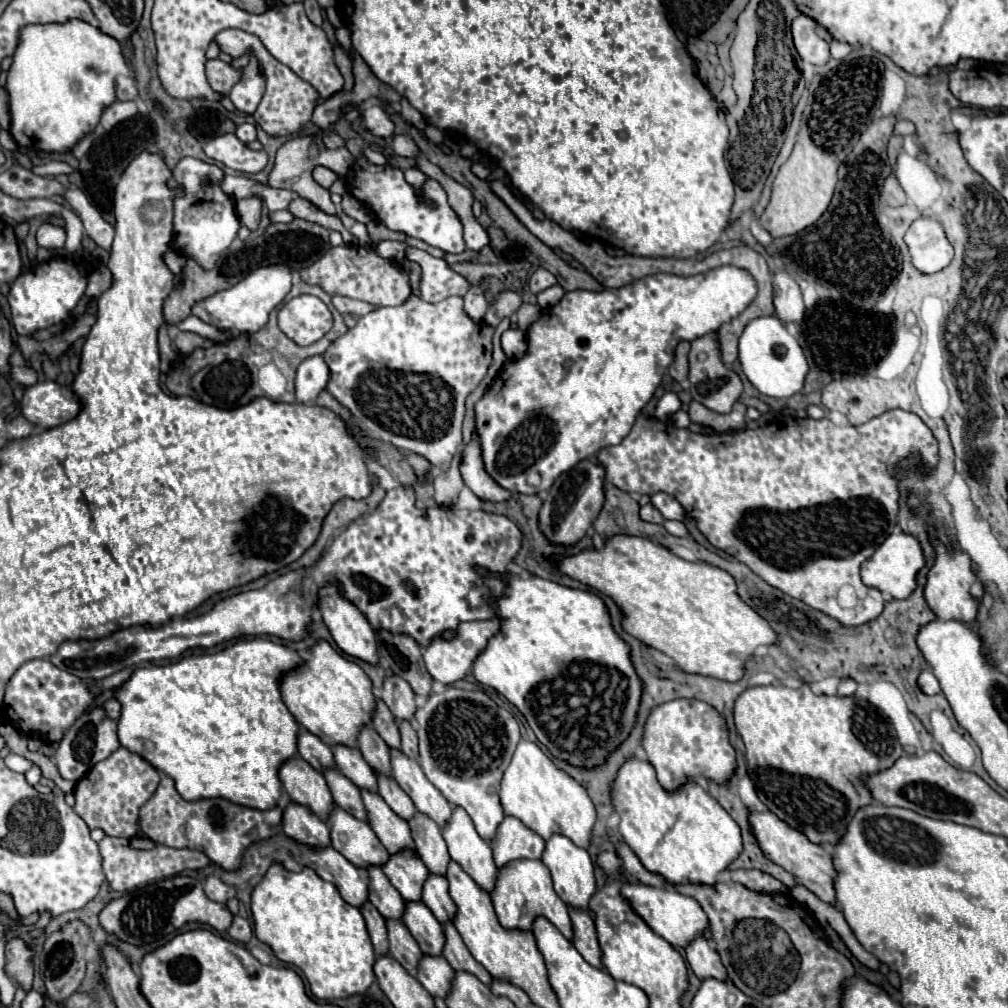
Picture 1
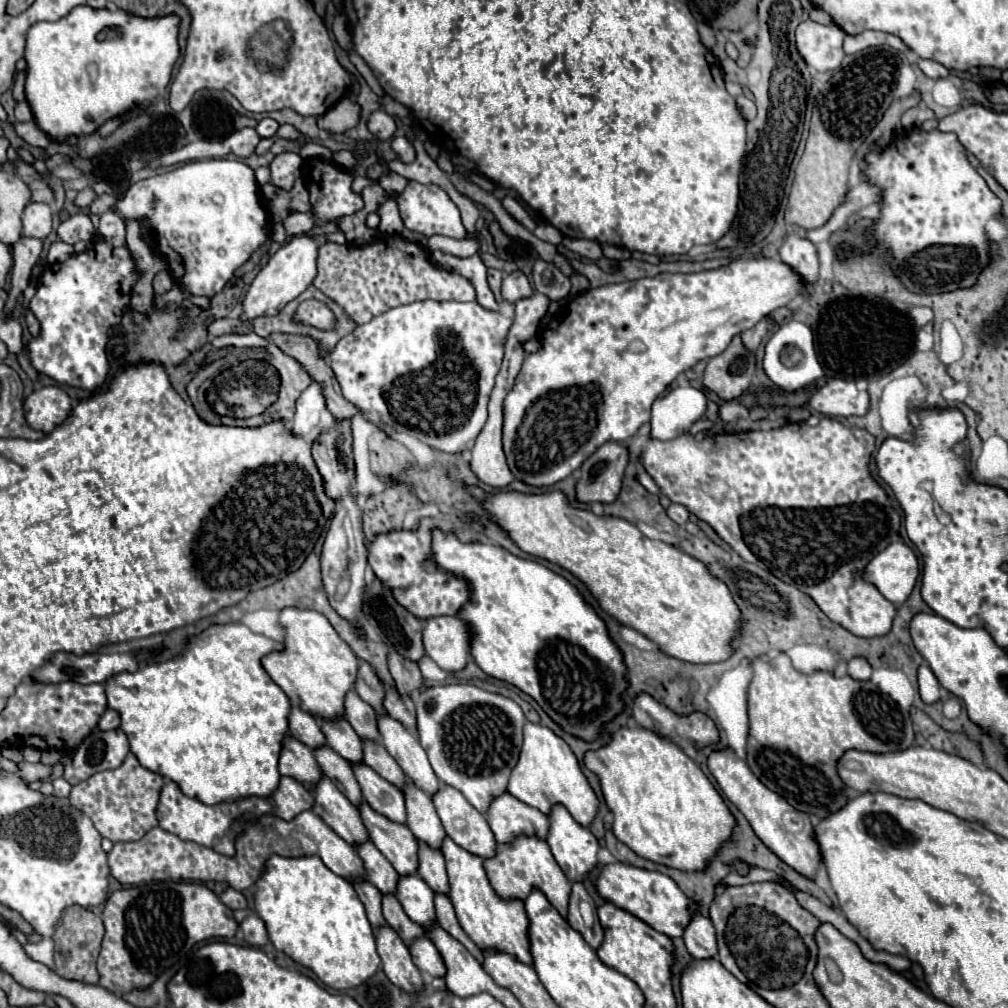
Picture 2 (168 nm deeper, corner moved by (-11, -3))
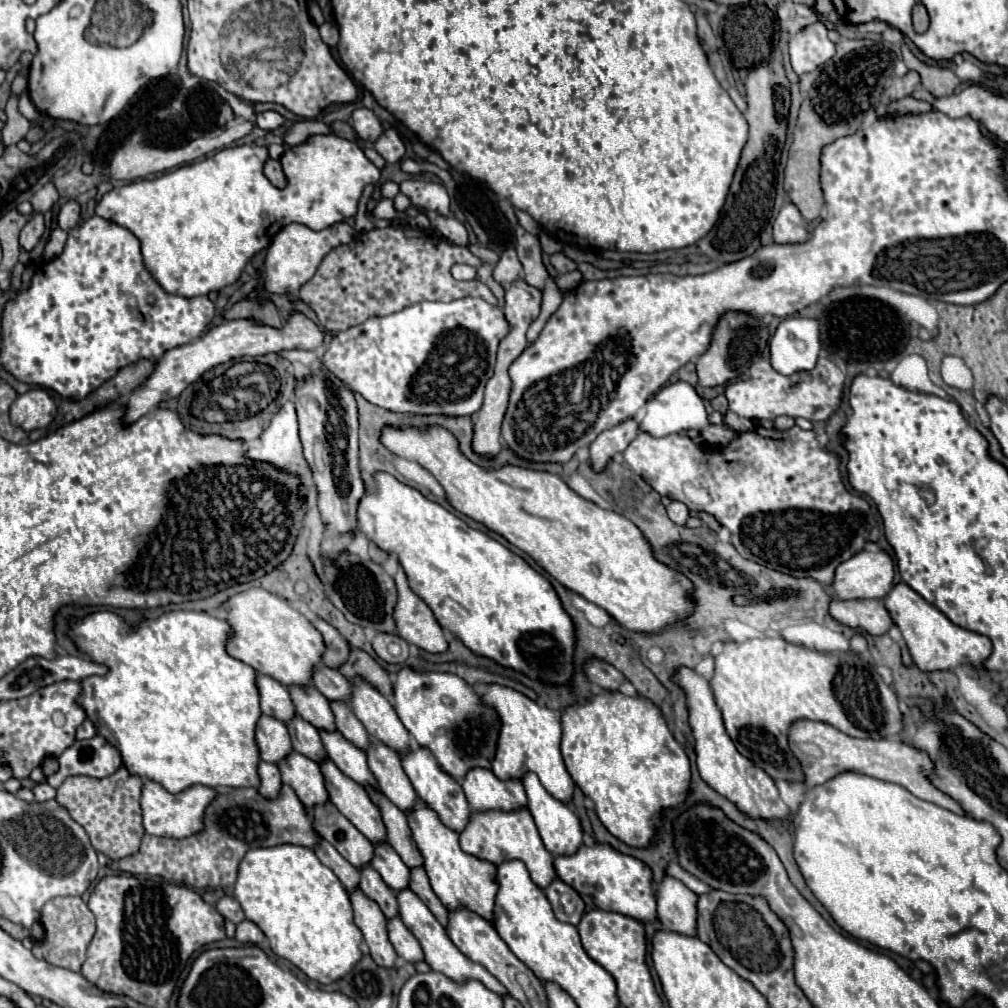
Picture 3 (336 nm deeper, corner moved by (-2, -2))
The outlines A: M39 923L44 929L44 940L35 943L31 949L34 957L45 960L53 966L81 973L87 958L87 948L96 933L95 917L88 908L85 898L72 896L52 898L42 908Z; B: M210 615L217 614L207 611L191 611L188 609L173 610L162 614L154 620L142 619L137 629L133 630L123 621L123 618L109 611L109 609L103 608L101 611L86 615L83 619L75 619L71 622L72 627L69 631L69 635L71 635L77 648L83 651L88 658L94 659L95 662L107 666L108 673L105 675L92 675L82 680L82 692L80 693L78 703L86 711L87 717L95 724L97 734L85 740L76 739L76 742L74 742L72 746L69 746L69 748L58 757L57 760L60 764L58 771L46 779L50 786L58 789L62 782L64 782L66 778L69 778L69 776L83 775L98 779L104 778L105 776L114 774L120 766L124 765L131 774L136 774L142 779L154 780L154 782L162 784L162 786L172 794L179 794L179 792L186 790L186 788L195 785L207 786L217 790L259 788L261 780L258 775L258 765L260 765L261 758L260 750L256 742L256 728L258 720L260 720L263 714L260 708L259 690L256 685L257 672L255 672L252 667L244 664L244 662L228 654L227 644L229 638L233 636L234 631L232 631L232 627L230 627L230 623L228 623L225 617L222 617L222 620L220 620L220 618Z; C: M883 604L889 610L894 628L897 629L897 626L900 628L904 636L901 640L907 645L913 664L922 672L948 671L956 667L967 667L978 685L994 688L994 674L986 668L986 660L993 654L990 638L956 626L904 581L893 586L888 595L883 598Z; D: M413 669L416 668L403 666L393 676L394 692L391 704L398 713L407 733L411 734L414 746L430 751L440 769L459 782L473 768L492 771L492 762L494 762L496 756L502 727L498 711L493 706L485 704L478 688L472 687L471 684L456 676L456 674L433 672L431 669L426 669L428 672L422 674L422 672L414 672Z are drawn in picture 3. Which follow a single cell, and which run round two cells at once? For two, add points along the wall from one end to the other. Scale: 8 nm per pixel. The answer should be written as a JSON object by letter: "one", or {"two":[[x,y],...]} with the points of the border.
{"A":"one","B":{"two":[[97,733],[99,732],[103,735],[118,750],[123,764]]},"C":"one","D":"one"}

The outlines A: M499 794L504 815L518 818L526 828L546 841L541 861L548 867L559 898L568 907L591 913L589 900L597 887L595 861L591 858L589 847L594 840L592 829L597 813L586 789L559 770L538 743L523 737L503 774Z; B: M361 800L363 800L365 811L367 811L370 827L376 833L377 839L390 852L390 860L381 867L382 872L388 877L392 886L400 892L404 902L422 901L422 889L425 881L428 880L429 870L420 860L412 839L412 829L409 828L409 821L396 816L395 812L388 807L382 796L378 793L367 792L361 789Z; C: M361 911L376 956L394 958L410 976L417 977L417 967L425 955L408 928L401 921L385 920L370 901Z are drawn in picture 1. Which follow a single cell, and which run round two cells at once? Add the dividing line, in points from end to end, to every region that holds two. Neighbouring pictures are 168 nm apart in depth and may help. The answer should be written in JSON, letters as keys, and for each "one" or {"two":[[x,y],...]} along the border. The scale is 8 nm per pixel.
{"A":{"two":[[545,840],[559,833],[566,835],[577,845],[588,850]]},"B":{"two":[[390,855],[402,850],[409,850],[418,857]]},"C":{"two":[[386,920],[387,938],[389,956]]}}

